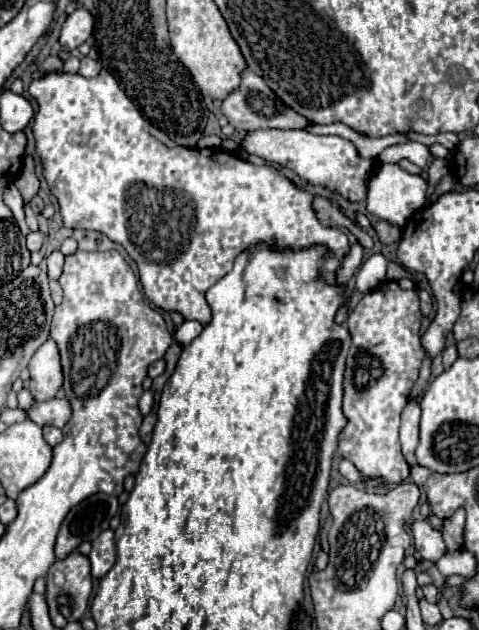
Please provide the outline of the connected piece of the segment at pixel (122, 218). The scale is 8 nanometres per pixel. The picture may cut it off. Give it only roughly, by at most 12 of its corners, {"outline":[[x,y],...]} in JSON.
{"outline":[[107,70],[33,80],[67,228],[121,244],[157,308],[257,242],[349,252],[313,194],[167,148]]}

